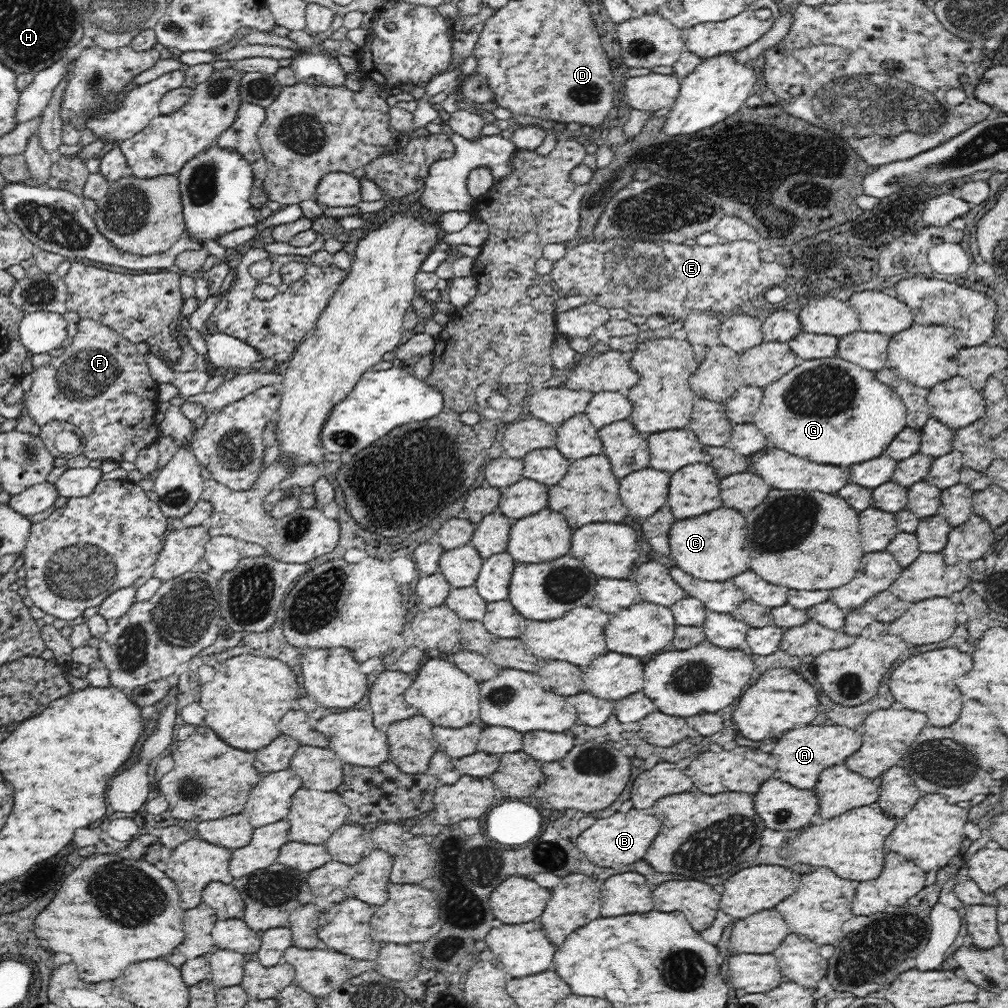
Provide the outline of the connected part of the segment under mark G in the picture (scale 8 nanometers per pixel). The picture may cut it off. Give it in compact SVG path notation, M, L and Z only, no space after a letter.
M838 356L816 360L801 360L794 370L790 370L790 372L786 373L782 378L779 378L777 381L774 381L772 384L769 384L762 389L763 397L752 420L756 425L756 428L758 428L758 430L767 438L768 442L772 443L775 447L796 456L802 456L802 458L814 461L818 464L831 464L847 468L853 464L878 458L883 455L883 452L889 447L889 444L896 438L896 436L898 436L898 433L903 428L907 427L907 408L905 407L904 401L900 398L900 395L898 395L898 393L891 387L882 384L882 382L876 379L874 373Z

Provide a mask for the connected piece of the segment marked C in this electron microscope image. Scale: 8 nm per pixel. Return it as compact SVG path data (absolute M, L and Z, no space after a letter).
M724 506L698 518L676 520L670 529L670 557L674 559L676 566L694 578L716 582L732 580L751 569L744 526L744 516Z

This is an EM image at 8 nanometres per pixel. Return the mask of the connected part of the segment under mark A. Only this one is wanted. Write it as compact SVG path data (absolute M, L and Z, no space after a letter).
M808 726L790 730L776 742L776 748L772 752L772 758L776 760L774 776L802 790L814 788L824 768L842 764L860 748L862 741L863 735L858 730L850 730L846 726Z

